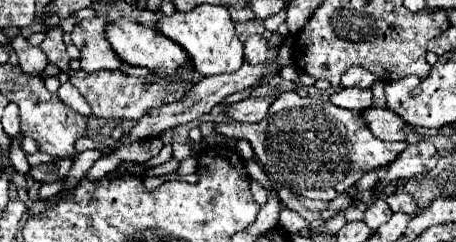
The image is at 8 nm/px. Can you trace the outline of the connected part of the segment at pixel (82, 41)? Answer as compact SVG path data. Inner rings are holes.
M94 17L94 19L84 19L78 21L72 35L72 43L82 51L80 65L86 73L94 73L100 69L110 69L118 71L122 61L114 55L108 39L104 37L104 27L106 19Z

